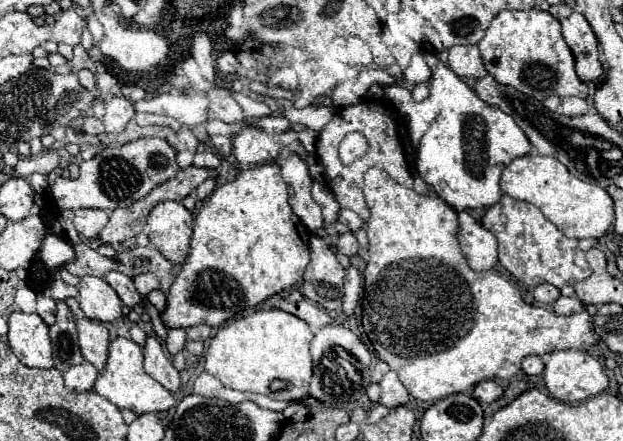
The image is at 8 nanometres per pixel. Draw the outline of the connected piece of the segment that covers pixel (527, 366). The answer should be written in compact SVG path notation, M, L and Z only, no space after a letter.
M528 355L524 361L522 361L522 371L526 375L540 375L544 371L544 361L542 357L538 355Z

